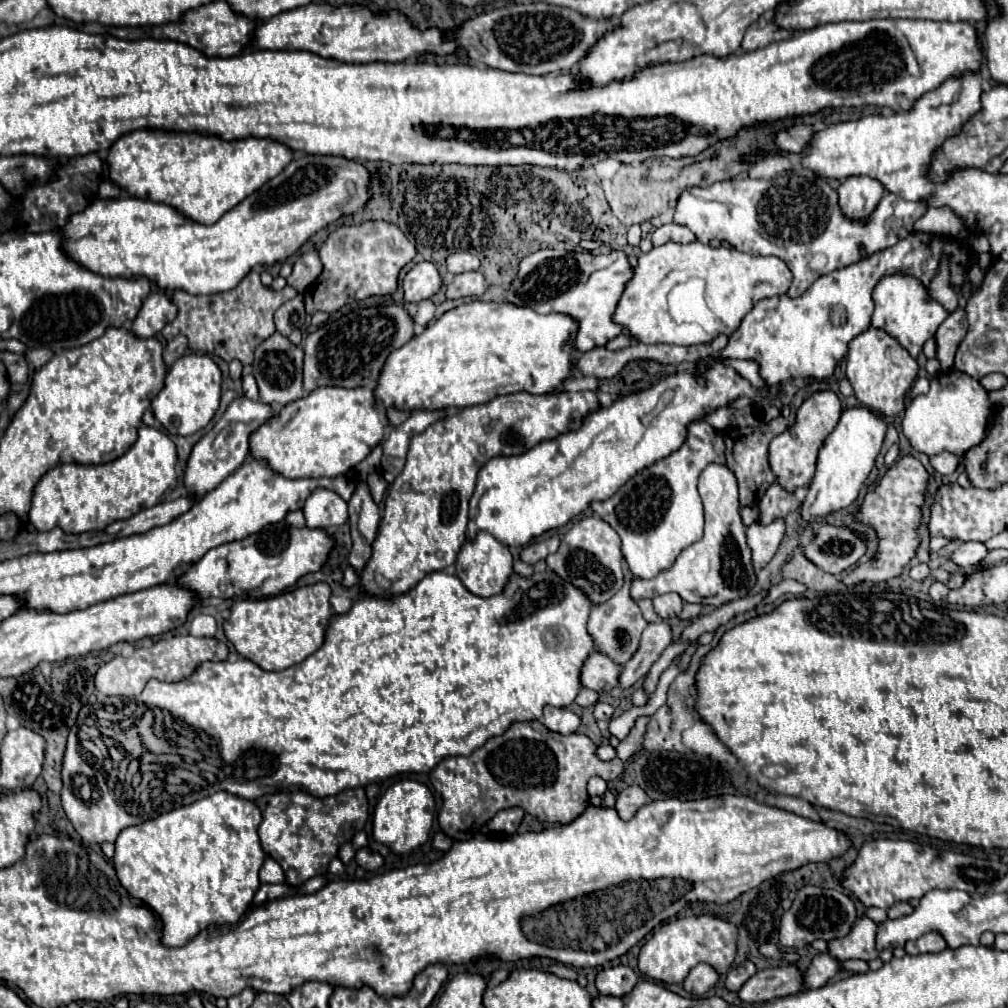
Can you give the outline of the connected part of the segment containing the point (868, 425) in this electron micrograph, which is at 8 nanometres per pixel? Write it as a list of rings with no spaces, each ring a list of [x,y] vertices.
[[[853,407],[843,411],[837,427],[825,439],[819,451],[817,471],[807,489],[807,497],[801,505],[801,519],[805,519],[803,531],[813,531],[815,527],[819,527],[815,519],[825,519],[829,513],[849,507],[859,497],[859,491],[875,465],[875,457],[881,451],[885,429],[887,429],[885,421],[879,419],[867,407]]]

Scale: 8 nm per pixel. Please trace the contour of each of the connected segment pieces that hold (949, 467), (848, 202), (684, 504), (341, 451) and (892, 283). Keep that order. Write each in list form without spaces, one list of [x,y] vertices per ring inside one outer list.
[[[947,451],[931,457],[933,469],[939,471],[941,475],[951,475],[951,473],[955,473],[957,467],[959,467],[959,463],[961,463],[961,457],[957,457],[957,455],[953,455],[953,453],[947,453]]]
[[[855,175],[855,177],[847,177],[839,185],[837,193],[839,193],[841,211],[847,217],[865,219],[875,209],[875,205],[883,197],[885,189],[883,189],[883,183],[879,183],[867,175]]]
[[[695,421],[689,425],[689,435],[681,449],[639,471],[611,499],[591,505],[591,509],[619,533],[623,557],[635,577],[657,577],[675,563],[681,549],[703,537],[705,519],[697,479],[709,463],[725,465],[723,451],[721,435],[707,421]]]
[[[319,387],[307,397],[301,397],[281,409],[277,419],[261,425],[249,439],[251,455],[257,459],[267,459],[271,469],[289,479],[301,477],[337,477],[359,465],[371,451],[383,441],[385,427],[389,425],[385,409],[375,401],[371,389],[343,389],[343,387]]]
[[[909,275],[883,277],[873,291],[873,301],[875,301],[875,313],[871,325],[875,329],[883,329],[893,339],[897,339],[899,345],[903,345],[911,357],[917,357],[921,353],[923,343],[931,339],[937,327],[949,317],[949,311],[941,303],[929,299],[925,287],[915,277]]]

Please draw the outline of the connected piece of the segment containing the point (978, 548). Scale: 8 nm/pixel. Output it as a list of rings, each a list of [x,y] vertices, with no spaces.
[[[969,541],[969,543],[963,543],[953,553],[951,559],[959,567],[975,567],[975,565],[979,565],[987,557],[987,553],[989,553],[989,549],[985,547],[985,543],[981,543],[981,541]]]

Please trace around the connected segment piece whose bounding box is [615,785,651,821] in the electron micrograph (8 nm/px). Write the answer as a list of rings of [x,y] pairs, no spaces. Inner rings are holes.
[[[631,785],[631,787],[623,789],[623,791],[617,795],[617,805],[615,805],[615,809],[617,809],[619,817],[627,821],[627,819],[631,819],[631,817],[635,815],[635,811],[637,811],[639,807],[647,805],[649,801],[651,801],[651,799],[647,797],[647,793],[645,793],[641,787]]]

